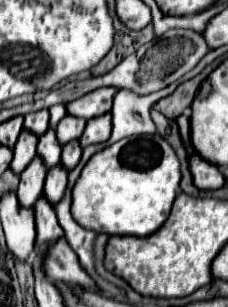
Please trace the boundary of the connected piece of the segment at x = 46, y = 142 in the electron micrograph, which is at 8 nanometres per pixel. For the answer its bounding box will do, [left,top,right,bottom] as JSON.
[38,129,62,169]

